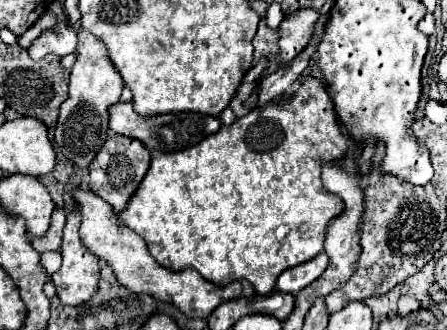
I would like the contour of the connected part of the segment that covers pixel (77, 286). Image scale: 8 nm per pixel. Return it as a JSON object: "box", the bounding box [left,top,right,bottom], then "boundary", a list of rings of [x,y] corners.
{"box":[51,209,99,305],"boundary":[[[73,209],[67,215],[67,223],[63,229],[63,243],[61,243],[61,255],[63,255],[63,265],[57,273],[53,273],[51,281],[55,283],[57,295],[65,305],[79,305],[87,301],[89,297],[95,295],[97,283],[99,283],[99,259],[89,253],[89,249],[81,243],[79,239],[79,223],[81,223],[81,211]]]}

